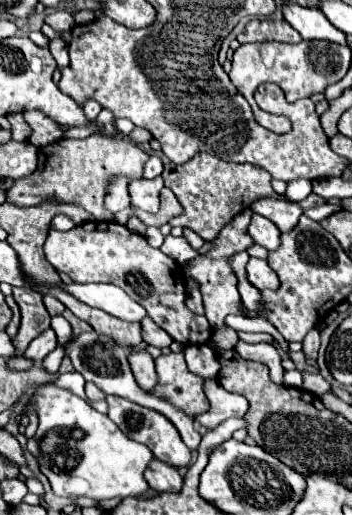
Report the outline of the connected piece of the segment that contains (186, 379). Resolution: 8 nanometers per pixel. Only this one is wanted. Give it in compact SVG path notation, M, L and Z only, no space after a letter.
M182 353L156 357L156 371L160 377L160 385L156 389L158 397L180 407L190 417L208 409L206 395L202 393L202 377L188 371Z

